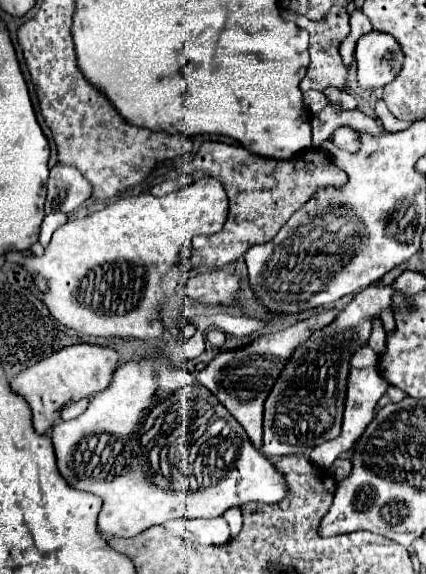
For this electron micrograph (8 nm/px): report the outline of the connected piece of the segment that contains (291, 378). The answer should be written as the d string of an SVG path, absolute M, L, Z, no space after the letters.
M402 277L396 279L390 287L366 287L364 291L356 293L354 299L338 313L338 317L324 329L316 331L310 341L294 351L286 369L278 377L272 393L266 399L264 409L264 443L260 451L264 455L304 455L340 435L342 429L342 413L344 413L344 399L346 399L346 377L350 371L350 355L368 343L368 335L372 329L370 319L378 315L370 315L372 301L380 301L380 305L390 307L392 291L404 289L402 293L408 295L408 285L402 285Z

